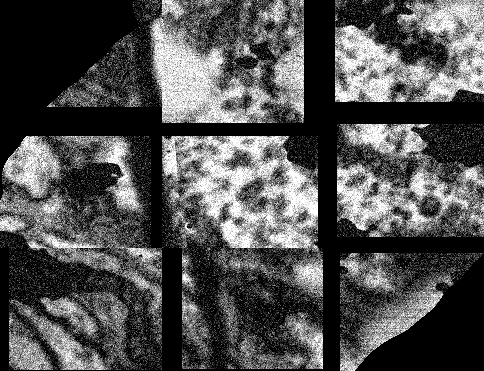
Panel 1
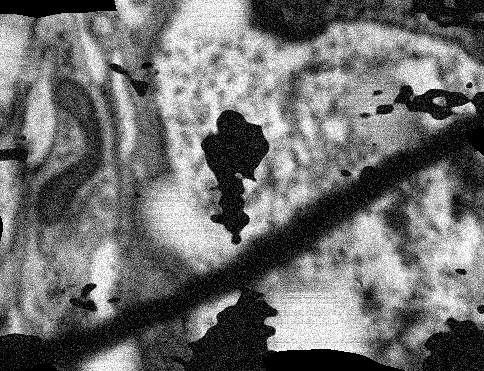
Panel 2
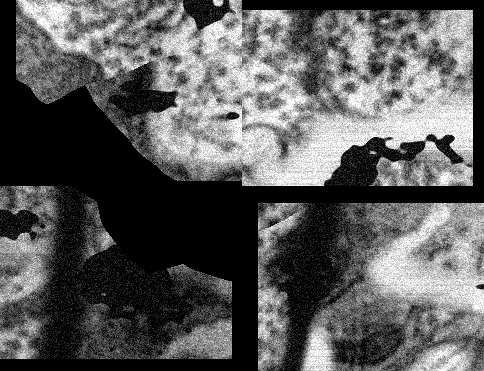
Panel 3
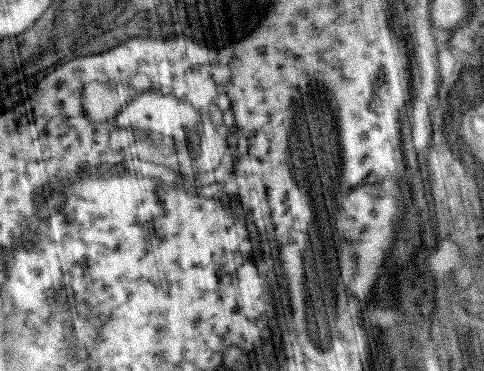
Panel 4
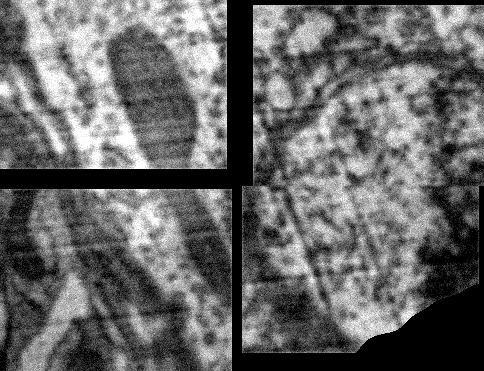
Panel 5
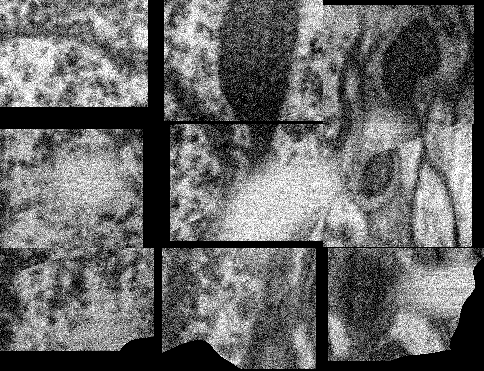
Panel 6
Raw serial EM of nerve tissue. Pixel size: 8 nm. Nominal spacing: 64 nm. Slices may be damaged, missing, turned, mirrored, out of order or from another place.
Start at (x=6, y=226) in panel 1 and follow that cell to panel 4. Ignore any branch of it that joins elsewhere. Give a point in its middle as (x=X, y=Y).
(x=450, y=8)

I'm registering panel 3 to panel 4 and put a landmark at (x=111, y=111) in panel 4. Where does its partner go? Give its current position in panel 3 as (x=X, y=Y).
(x=270, y=149)

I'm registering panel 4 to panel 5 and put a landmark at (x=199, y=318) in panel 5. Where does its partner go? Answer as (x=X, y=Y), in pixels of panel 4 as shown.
(x=355, y=334)

